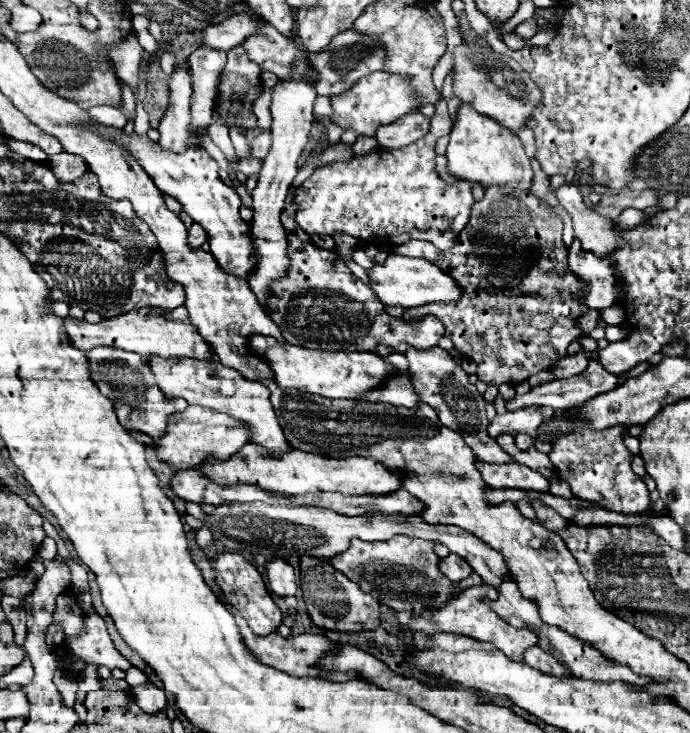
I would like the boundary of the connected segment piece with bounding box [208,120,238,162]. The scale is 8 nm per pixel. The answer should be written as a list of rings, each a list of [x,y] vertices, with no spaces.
[[[218,120],[218,122],[212,122],[210,126],[208,126],[208,134],[210,134],[210,138],[212,138],[212,142],[216,144],[216,146],[220,146],[220,150],[226,154],[226,158],[230,160],[230,162],[236,162],[238,160],[238,156],[234,154],[234,146],[232,146],[232,142],[230,142],[230,136],[228,136],[228,128]]]

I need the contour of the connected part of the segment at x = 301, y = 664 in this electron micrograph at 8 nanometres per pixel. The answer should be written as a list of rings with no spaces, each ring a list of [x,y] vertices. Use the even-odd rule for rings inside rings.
[[[238,622],[238,626],[240,626],[240,632],[244,634],[246,648],[256,656],[256,660],[292,676],[316,676],[316,672],[312,672],[312,664],[316,664],[316,660],[320,658],[320,652],[328,652],[328,648],[332,648],[334,644],[320,634],[300,634],[300,636],[284,638],[278,632],[272,632],[270,636],[256,636],[248,630],[244,622]]]

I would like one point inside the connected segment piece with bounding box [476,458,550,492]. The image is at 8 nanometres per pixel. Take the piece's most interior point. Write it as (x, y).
(508, 475)

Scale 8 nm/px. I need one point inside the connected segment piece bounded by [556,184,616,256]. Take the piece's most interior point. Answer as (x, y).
(595, 233)

